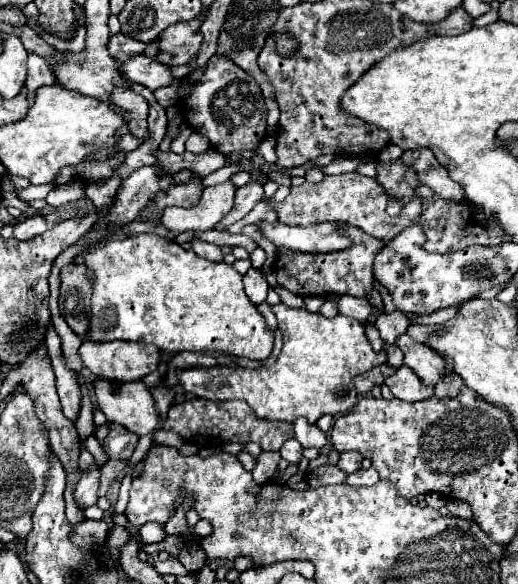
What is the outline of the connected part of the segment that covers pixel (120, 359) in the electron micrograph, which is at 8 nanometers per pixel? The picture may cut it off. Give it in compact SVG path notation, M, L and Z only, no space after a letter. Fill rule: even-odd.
M83 340L79 348L79 356L83 360L83 366L97 378L105 378L111 382L135 382L147 376L149 372L157 370L157 364L161 360L161 350L157 346L147 346L139 342L123 342L123 340L113 340L113 342L91 342Z

